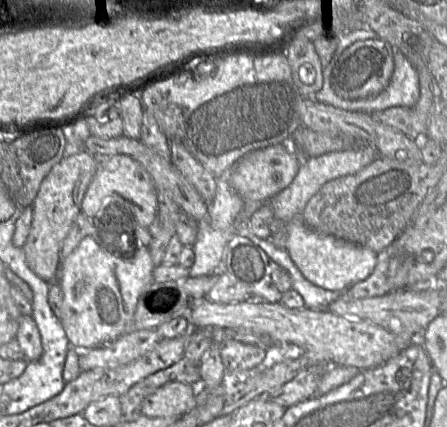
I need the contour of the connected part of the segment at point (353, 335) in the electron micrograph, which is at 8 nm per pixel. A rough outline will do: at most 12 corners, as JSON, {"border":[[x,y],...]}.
{"border":[[255,298],[196,299],[196,328],[248,328],[312,361],[379,367],[401,352],[371,321]]}

